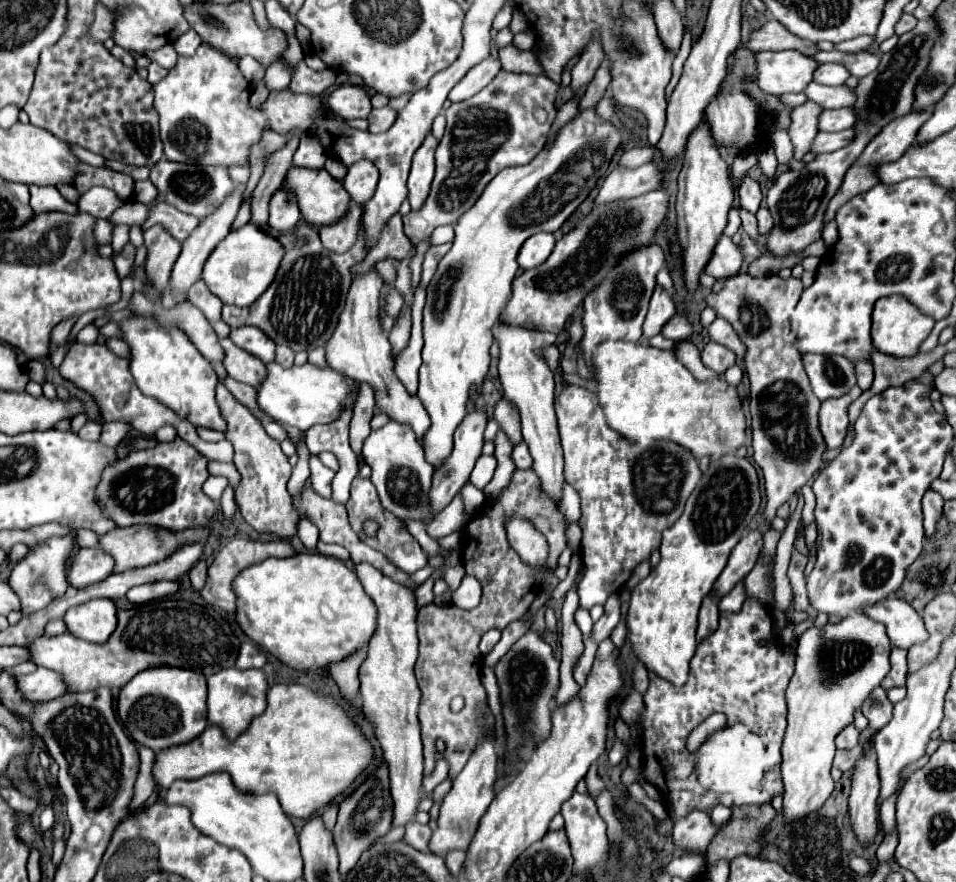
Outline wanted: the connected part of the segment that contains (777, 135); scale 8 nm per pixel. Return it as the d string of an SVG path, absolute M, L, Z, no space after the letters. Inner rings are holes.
M775 128L775 132L771 134L771 140L773 140L773 148L775 148L777 160L781 164L787 164L793 158L793 146L791 146L791 140L789 140L787 130Z

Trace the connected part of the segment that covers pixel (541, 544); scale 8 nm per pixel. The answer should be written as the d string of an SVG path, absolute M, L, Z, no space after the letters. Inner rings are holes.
M511 518L507 524L507 536L517 554L531 566L541 566L547 560L547 542L527 520Z

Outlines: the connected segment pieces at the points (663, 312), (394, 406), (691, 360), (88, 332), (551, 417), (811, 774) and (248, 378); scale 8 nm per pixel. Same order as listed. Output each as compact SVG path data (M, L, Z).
M661 286L655 288L651 304L649 304L649 312L643 324L643 342L647 342L651 336L659 334L661 326L675 314L675 302L671 300L671 294L667 290L663 290Z
M371 270L369 274L365 274L361 278L355 278L355 282L351 284L343 314L339 314L335 334L331 334L331 338L327 340L325 360L327 360L329 368L345 374L347 378L351 378L355 382L369 382L375 388L379 412L387 412L391 416L391 420L411 424L413 432L417 434L417 440L421 440L431 424L429 414L425 412L419 398L409 396L405 386L395 376L393 360L391 360L391 344L387 340L387 334L383 332L381 320L379 320L381 290L383 290L383 280L377 276L375 270Z
M689 338L675 342L675 356L679 356L679 362L683 366L687 366L687 370L697 378L697 380L713 380L719 378L721 374L711 372L707 366L703 366L701 362L701 354L697 350L697 346L693 342L689 342Z
M87 324L79 334L77 334L77 342L83 342L83 344L93 344L97 340L97 326L95 324Z
M503 324L493 326L493 336L497 338L501 348L499 378L503 384L503 394L519 408L523 440L527 442L529 452L533 456L533 472L539 478L539 488L559 506L567 480L563 478L563 450L559 444L559 430L555 418L555 380L545 360L535 354L535 350L553 344L557 336L549 332L535 332L521 326Z
M865 614L847 616L825 628L809 628L799 636L795 674L787 688L787 732L783 740L783 814L787 820L805 818L831 796L831 766L835 758L835 734L853 722L855 710L881 684L891 670L891 642L885 626L869 620Z
M223 338L221 346L225 350L223 366L231 378L235 378L237 382L247 382L249 386L255 388L259 386L259 382L263 382L263 378L267 378L267 368L259 358L247 354L239 346L235 346L229 338Z

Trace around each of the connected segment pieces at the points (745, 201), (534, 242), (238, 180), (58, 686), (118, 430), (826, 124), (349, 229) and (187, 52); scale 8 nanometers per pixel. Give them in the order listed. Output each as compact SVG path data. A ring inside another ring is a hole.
M745 176L743 178L743 184L739 186L739 198L741 198L741 206L755 214L759 210L761 198L763 198L761 196L761 190L759 190L759 184L753 178Z
M539 232L539 234L531 236L529 240L523 242L523 246L521 246L521 250L519 250L519 256L517 256L519 266L521 266L523 270L529 270L529 268L539 266L543 260L549 258L553 246L555 246L553 234Z
M231 166L229 168L229 178L235 184L245 184L249 180L249 170L247 168L241 168L241 166Z
M39 668L33 674L17 676L17 686L21 694L31 702L47 702L67 692L67 684L63 682L63 676L47 668Z
M111 422L103 425L99 441L109 447L122 444L128 436L131 426L122 422Z
M851 108L823 110L819 116L819 132L841 132L853 128L855 112Z
M351 202L349 214L345 218L341 218L339 222L335 222L331 226L319 228L323 246L331 252L337 252L337 254L347 252L355 244L355 238L359 232L359 220L361 220L361 206Z
M187 30L183 36L179 36L175 40L173 46L175 46L177 54L181 54L181 56L193 56L199 44L201 44L201 38L195 34L195 30Z

